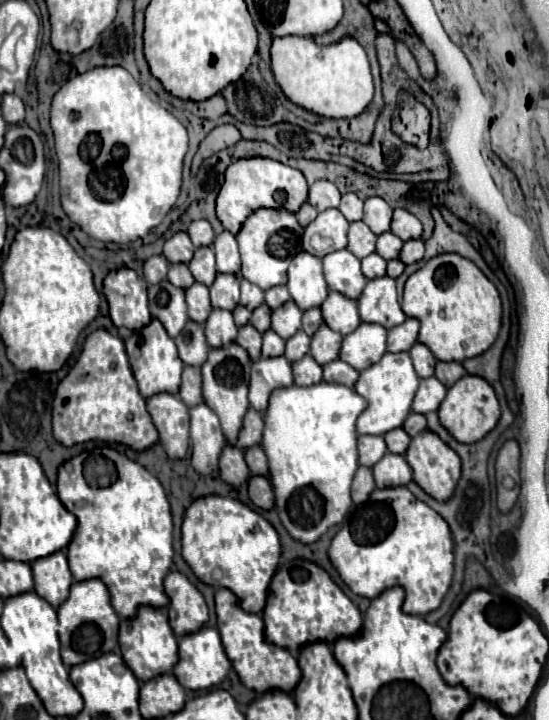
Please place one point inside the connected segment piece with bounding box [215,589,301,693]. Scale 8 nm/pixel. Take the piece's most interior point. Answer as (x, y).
(263, 667)

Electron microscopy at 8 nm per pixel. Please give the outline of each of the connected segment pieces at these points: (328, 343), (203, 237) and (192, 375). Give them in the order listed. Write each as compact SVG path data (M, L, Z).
M321 325L319 331L311 337L311 351L309 353L319 365L325 365L325 363L335 361L339 357L341 343L343 343L341 333L329 329L327 325Z
M193 221L187 229L191 241L195 247L211 247L213 245L213 239L215 239L215 231L211 227L209 221Z
M187 365L183 369L183 377L181 377L181 389L179 389L179 397L183 399L185 405L195 407L199 403L203 403L203 391L201 391L201 367L191 367Z

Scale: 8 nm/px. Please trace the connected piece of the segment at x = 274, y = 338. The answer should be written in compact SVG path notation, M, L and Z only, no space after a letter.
M273 329L263 333L263 355L261 357L277 357L285 351L285 339L281 339Z

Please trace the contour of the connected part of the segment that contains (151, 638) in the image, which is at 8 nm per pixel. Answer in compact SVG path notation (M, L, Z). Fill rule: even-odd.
M155 607L139 609L135 619L121 619L119 647L121 647L121 655L123 655L125 663L131 667L135 677L143 683L157 677L157 675L169 673L175 667L175 663L179 661L177 637L167 621L165 611L155 609Z

